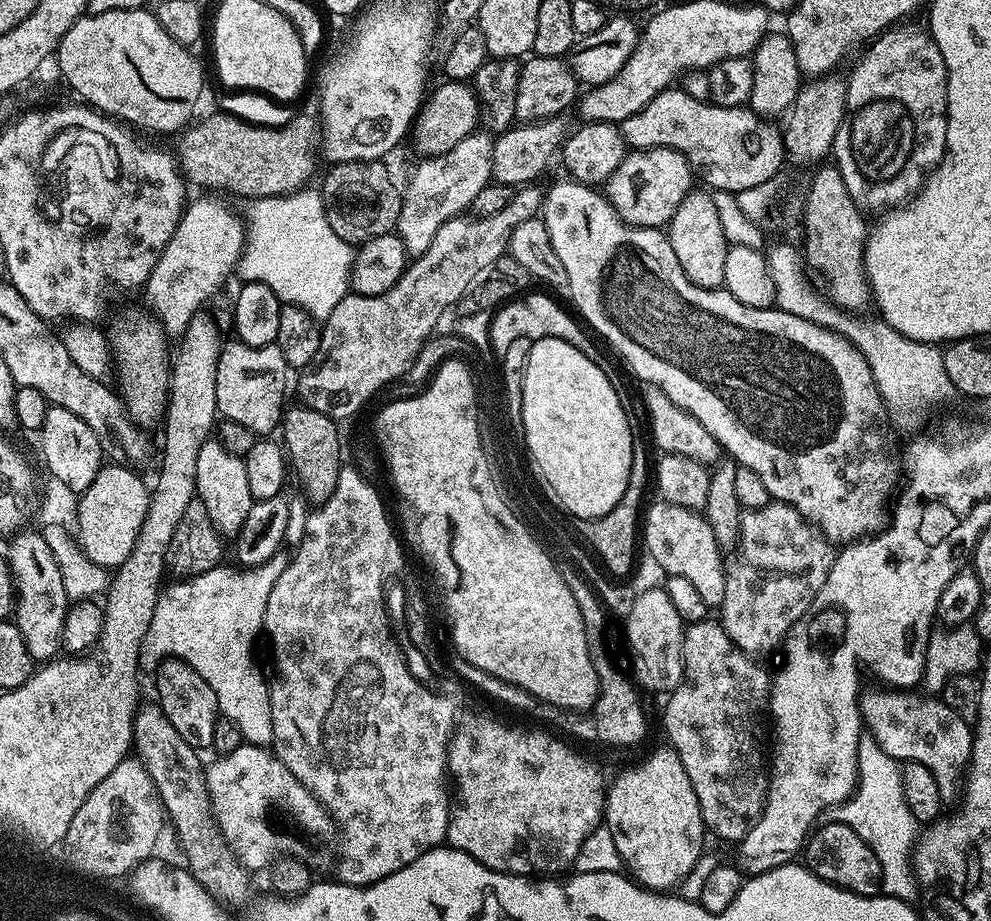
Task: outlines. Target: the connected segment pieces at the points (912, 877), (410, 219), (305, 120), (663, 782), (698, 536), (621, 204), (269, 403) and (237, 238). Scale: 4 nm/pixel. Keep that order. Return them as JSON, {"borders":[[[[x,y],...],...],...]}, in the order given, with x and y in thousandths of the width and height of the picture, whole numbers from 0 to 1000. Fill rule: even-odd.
{"borders":[[[[875,797],[869,798],[866,806],[866,834],[868,836],[866,855],[857,868],[843,878],[842,885],[847,894],[857,895],[875,914],[878,923],[882,923],[882,927],[892,946],[891,972],[920,979],[926,973],[924,949],[920,946],[920,926],[926,911],[926,896],[922,884],[918,884],[918,875],[914,875],[914,862],[910,862],[908,832],[909,826],[895,821],[890,814],[890,810],[886,810],[882,800]]],[[[477,145],[466,150],[458,163],[423,175],[424,179],[412,195],[412,205],[407,205],[406,228],[400,242],[400,252],[413,279],[425,278],[430,267],[438,263],[438,254],[442,254],[444,246],[451,239],[459,239],[471,231],[478,215],[482,215],[482,206],[496,195],[496,153],[495,147]]],[[[223,119],[216,121],[215,126],[210,126],[207,130],[199,129],[193,137],[185,140],[184,147],[181,149],[182,157],[178,161],[178,167],[176,165],[177,173],[180,175],[180,181],[189,199],[191,201],[199,200],[202,204],[227,204],[230,208],[235,208],[238,213],[250,213],[251,218],[263,217],[269,213],[287,213],[290,208],[298,208],[306,205],[307,200],[315,191],[315,181],[318,180],[319,174],[315,170],[315,161],[317,165],[317,157],[321,152],[321,135],[318,129],[315,130],[311,126],[305,126],[305,124],[299,124],[295,130],[289,132],[288,136],[277,139],[276,137],[256,136],[250,131],[244,131],[238,126],[230,125]]],[[[669,811],[660,813],[647,830],[624,839],[622,848],[613,852],[609,870],[608,894],[619,907],[629,941],[643,960],[659,966],[678,966],[685,955],[693,957],[700,936],[711,924],[712,909],[696,840],[682,815]]],[[[669,545],[655,546],[648,560],[648,591],[654,594],[658,608],[674,625],[693,628],[704,645],[715,654],[727,654],[733,645],[736,626],[731,623],[729,597],[716,567],[706,556]]],[[[651,161],[638,163],[616,189],[612,198],[612,212],[615,219],[632,243],[641,248],[669,249],[688,224],[695,208],[699,207],[700,188],[694,178],[694,170],[678,161]]],[[[241,371],[227,372],[222,379],[218,407],[218,446],[232,458],[241,458],[259,471],[274,471],[285,460],[289,446],[287,429],[293,426],[293,401],[285,380],[276,374],[263,378]]],[[[198,217],[195,221],[193,218],[187,225],[182,235],[180,245],[168,267],[168,271],[163,271],[155,293],[149,299],[149,307],[147,309],[149,324],[153,328],[152,336],[156,339],[161,351],[164,352],[166,360],[184,363],[188,358],[188,354],[195,341],[203,338],[209,331],[206,329],[229,306],[230,299],[233,295],[235,299],[242,281],[242,276],[246,270],[247,251],[243,238],[241,241],[237,232],[228,223],[221,221],[218,217]]]]}

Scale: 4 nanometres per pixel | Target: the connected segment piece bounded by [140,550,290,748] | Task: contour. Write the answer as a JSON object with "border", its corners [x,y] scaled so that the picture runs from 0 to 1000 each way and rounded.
{"border":[[[284,597],[263,612],[237,615],[238,617],[221,615],[178,632],[175,638],[166,637],[157,655],[151,684],[147,684],[145,702],[141,705],[142,722],[156,722],[166,714],[187,717],[193,725],[200,727],[200,732],[204,732],[204,736],[208,736],[212,749],[216,749],[219,758],[238,756],[234,760],[232,781],[242,789],[245,807],[258,808],[262,812],[273,809],[276,784],[272,780],[272,743],[269,737],[266,739],[266,734],[254,713],[254,702],[258,699],[258,689],[261,692],[266,684],[266,668],[272,641],[276,632],[285,628],[285,619],[289,619],[292,607],[292,600]]]}

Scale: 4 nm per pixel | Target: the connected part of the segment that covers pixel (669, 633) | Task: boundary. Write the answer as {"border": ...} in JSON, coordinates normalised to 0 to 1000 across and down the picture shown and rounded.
{"border":[[[673,637],[646,638],[634,669],[629,670],[634,712],[638,716],[641,742],[647,748],[676,754],[690,737],[690,672],[680,662]]]}

